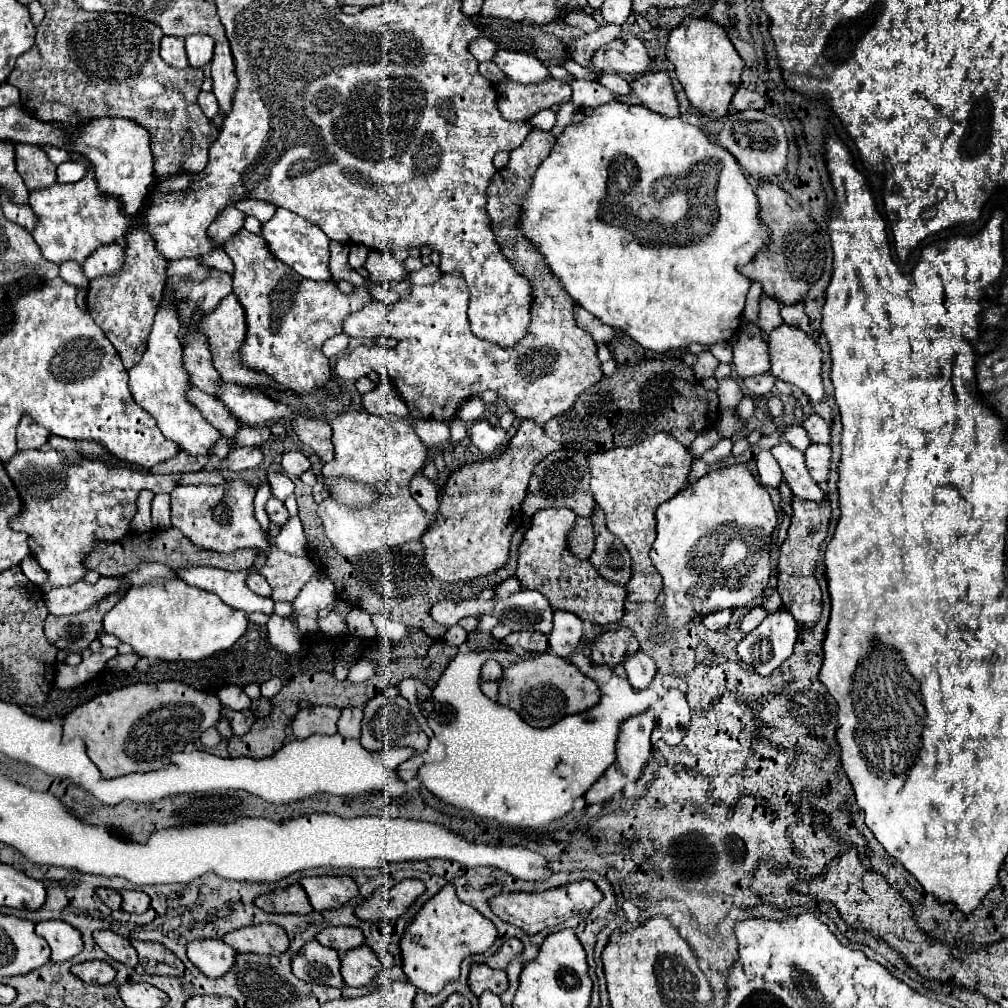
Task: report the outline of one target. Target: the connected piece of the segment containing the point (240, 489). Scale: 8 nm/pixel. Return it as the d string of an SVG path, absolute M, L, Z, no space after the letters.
M229 480L229 484L191 484L179 486L171 492L171 526L179 528L193 544L217 552L231 552L239 548L255 548L265 552L269 542L263 536L255 516L253 498L257 486L245 480Z

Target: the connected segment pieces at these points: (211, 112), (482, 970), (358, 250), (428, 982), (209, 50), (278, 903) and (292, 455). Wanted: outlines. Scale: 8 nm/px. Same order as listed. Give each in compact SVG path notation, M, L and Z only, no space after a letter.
M199 92L197 102L199 102L199 106L207 118L213 120L217 116L217 98L213 96L213 92Z
M473 964L469 972L469 986L475 996L481 996L485 990L501 996L507 992L509 982L505 970L491 970L487 964Z
M353 244L351 246L351 250L349 250L349 266L351 268L361 268L363 264L365 264L365 260L367 260L367 256L369 256L369 252L371 250L367 250L365 246L359 246L359 244Z
M447 884L437 896L433 896L421 912L407 926L401 938L403 972L409 982L427 994L439 994L451 980L459 978L463 958L487 952L497 940L497 928L475 908L463 904L457 898L455 886Z
M191 34L191 36L185 36L185 48L187 48L189 64L193 68L201 68L213 58L215 42L207 34Z
M293 884L285 890L275 890L275 892L263 894L255 900L255 904L265 912L275 912L275 914L307 916L313 912L313 908L307 900L307 894L299 884Z
M287 452L283 456L281 466L283 466L283 472L289 474L289 476L301 476L305 470L311 468L307 456L303 456L301 452Z

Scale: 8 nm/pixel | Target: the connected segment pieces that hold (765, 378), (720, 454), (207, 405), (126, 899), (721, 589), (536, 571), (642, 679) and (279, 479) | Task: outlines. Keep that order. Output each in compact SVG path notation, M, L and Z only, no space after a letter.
M765 372L765 374L757 374L757 376L749 376L745 378L745 388L751 392L751 394L757 394L757 396L765 396L769 392L773 392L773 386L775 386L775 376L771 376L771 372Z
M723 438L715 448L711 448L709 452L705 452L705 454L703 454L703 462L707 462L707 464L723 462L725 458L729 458L729 456L731 456L731 448L733 448L731 438Z
M195 386L189 390L187 398L191 400L191 404L195 404L203 412L207 422L211 422L223 436L227 436L229 450L235 450L235 436L237 436L237 430L239 430L239 422L227 410L227 406L221 404L221 400L217 400L213 396L207 396L205 392L201 392Z
M123 890L121 896L123 896L123 906L121 908L125 912L131 912L131 914L143 914L149 908L149 904L151 904L151 900L149 900L149 896L145 892Z
M745 464L723 466L689 484L671 500L663 502L657 512L657 540L649 552L657 572L663 576L663 604L651 628L651 640L661 642L669 632L687 628L691 622L707 614L743 608L751 600L765 594L771 576L771 542L777 526L777 512L765 486L761 486Z
M547 508L533 514L531 528L525 532L519 546L519 560L515 578L521 588L539 590L545 594L555 610L567 610L577 614L583 622L589 624L615 624L625 616L625 598L627 590L619 584L607 582L589 560L577 560L567 548L567 532L575 526L577 514L569 508Z
M641 650L635 654L635 656L631 656L631 658L627 658L625 660L625 670L627 670L627 678L629 678L629 682L635 686L635 688L649 688L649 684L653 682L653 678L657 676L657 666L655 666L655 662L647 656L647 654L643 654Z
M279 472L269 474L269 484L271 484L271 494L281 502L285 502L293 494L293 482L285 474L279 474Z

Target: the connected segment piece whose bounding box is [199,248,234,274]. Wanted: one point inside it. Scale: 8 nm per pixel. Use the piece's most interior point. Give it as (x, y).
(218, 259)

